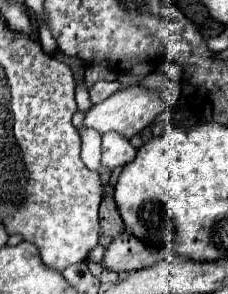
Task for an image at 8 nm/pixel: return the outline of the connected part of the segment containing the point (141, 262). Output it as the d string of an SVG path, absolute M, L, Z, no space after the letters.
M123 232L117 236L107 248L101 258L101 266L113 272L135 272L143 270L147 266L153 266L161 260L161 254L147 248L143 242L139 242L135 236Z

